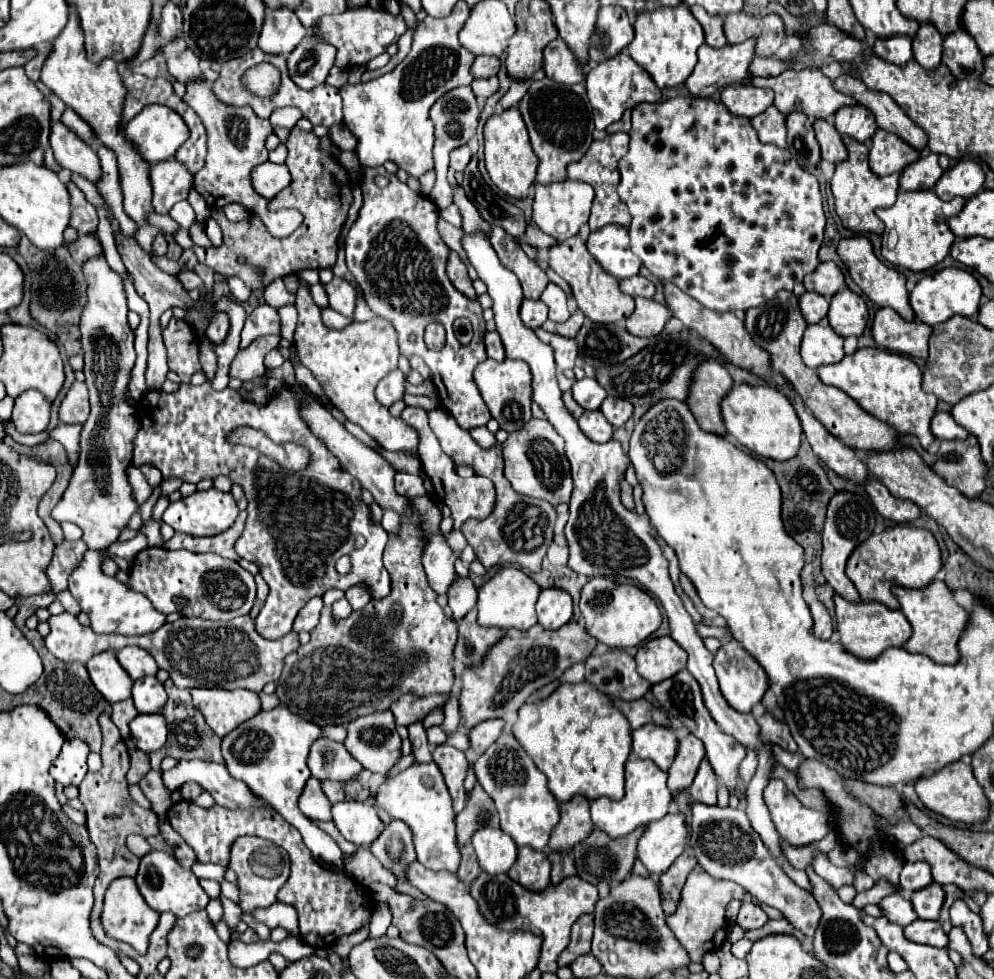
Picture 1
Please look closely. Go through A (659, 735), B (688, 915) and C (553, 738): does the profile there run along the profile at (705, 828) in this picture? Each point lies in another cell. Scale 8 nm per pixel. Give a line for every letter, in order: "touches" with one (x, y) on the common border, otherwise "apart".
A: apart
B: touches (721, 880)
C: apart

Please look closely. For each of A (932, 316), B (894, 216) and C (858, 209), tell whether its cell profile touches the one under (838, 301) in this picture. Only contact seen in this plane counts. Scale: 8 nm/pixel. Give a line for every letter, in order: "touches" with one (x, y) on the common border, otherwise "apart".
A: apart
B: apart
C: apart

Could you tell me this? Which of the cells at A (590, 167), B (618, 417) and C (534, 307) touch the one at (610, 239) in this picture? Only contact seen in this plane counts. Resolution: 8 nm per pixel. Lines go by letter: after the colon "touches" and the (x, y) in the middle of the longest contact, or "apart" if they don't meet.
A: touches (609, 224)
B: apart
C: apart

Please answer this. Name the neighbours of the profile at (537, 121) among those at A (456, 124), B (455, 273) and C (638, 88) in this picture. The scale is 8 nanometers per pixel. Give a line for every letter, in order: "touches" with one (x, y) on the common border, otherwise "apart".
A: apart
B: apart
C: touches (589, 103)

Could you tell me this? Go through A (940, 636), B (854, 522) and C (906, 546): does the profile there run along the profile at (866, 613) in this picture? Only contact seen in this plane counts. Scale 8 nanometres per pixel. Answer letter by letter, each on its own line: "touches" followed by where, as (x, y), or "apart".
A: touches (909, 623)
B: touches (845, 598)
C: touches (880, 602)

